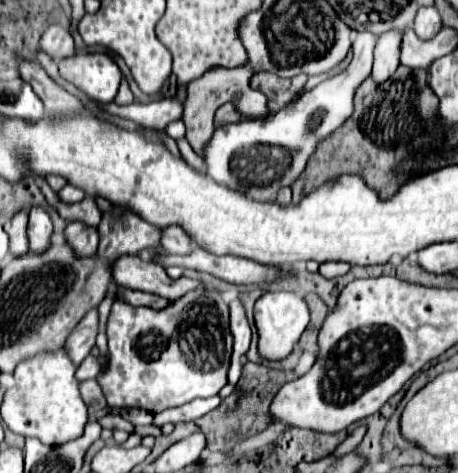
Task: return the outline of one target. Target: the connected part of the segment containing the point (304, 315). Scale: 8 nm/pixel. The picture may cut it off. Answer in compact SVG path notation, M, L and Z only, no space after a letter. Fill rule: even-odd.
M268 291L254 305L254 321L258 329L258 351L262 357L270 361L278 361L290 355L294 345L298 343L302 331L310 323L310 311L302 297L290 291Z

